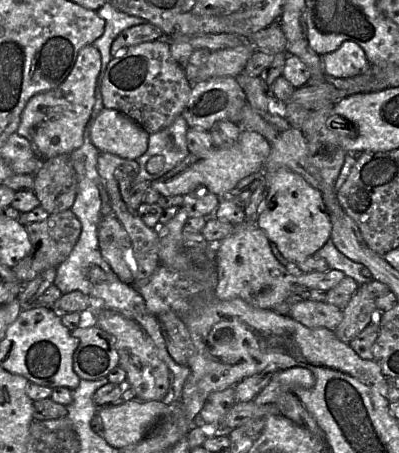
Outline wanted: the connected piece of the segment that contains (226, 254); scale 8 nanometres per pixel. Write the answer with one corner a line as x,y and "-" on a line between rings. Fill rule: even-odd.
245,222
217,244
215,256
217,283
213,298
240,298
252,306
273,310
284,302
295,283
296,272
288,269
275,257
271,241
255,224

